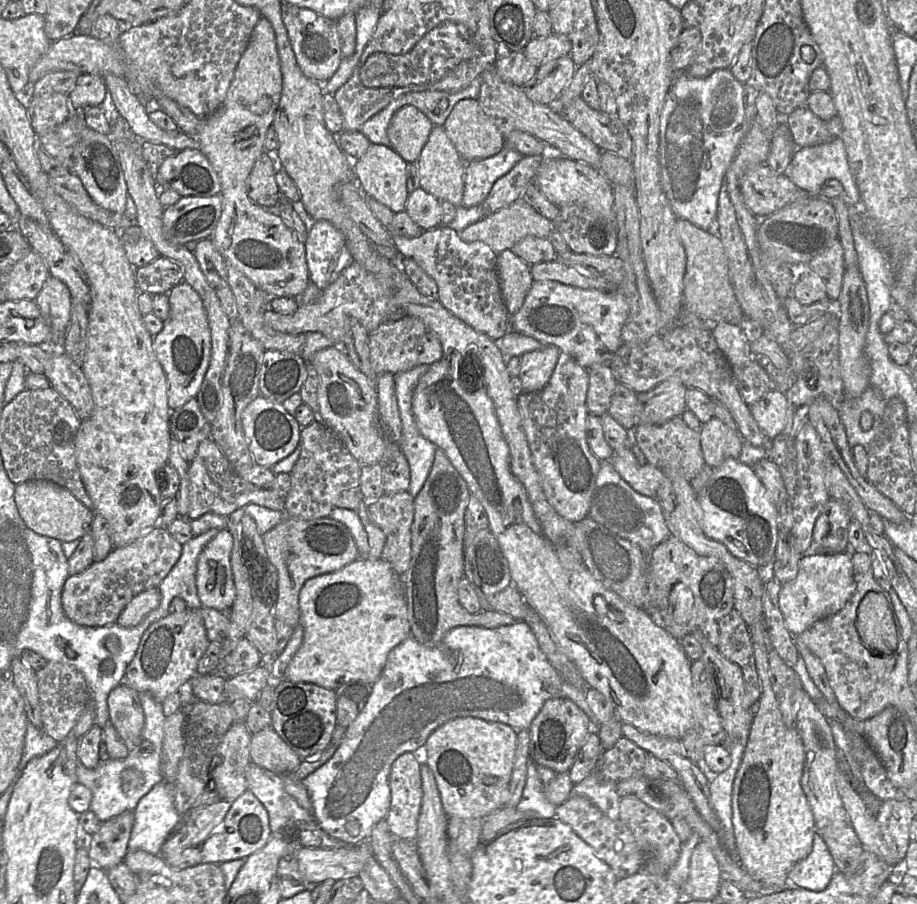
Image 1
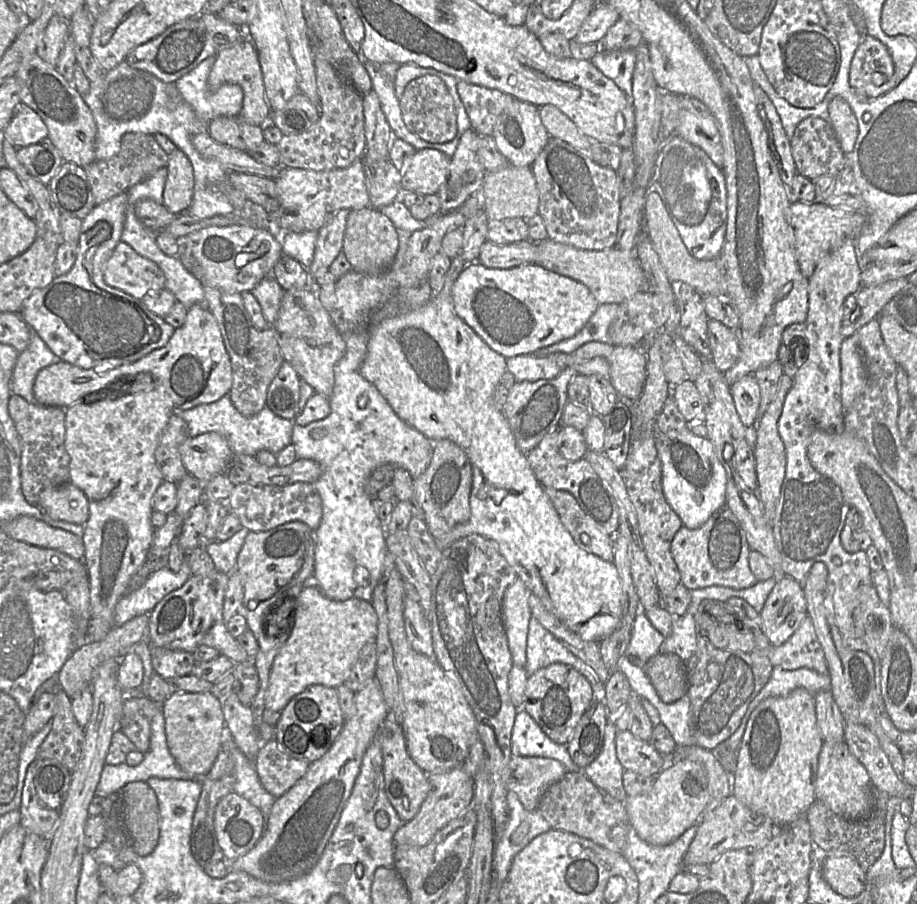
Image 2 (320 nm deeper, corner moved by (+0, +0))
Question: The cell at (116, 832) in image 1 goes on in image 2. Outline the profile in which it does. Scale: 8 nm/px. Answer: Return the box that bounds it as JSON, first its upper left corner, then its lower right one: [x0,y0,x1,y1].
[118,781,160,856]

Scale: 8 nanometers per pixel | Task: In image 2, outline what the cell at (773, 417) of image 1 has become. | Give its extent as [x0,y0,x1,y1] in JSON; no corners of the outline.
[730,374,760,427]

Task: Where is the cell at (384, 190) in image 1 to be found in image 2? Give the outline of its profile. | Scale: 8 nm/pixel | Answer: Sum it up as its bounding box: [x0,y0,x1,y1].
[402,149,451,194]

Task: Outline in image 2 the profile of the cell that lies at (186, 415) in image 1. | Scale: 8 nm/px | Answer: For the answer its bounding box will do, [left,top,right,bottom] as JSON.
[155,415,189,483]

